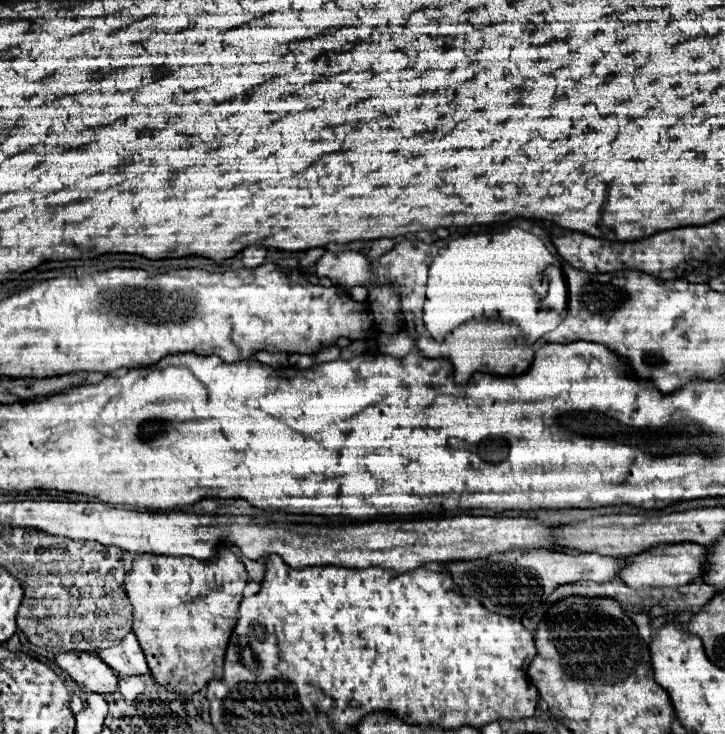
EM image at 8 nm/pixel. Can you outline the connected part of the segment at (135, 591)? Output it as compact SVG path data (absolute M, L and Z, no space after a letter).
M222 547L218 557L212 561L196 561L186 557L160 557L160 555L138 555L134 559L132 573L126 575L126 591L134 605L134 633L146 655L152 677L180 695L194 695L212 679L222 679L222 665L232 629L238 621L238 607L248 575L238 557Z

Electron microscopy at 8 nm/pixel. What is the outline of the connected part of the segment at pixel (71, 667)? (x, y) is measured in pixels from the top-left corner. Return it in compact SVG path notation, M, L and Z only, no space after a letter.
M60 653L56 655L56 665L90 693L104 695L118 691L118 673L112 671L98 655Z

